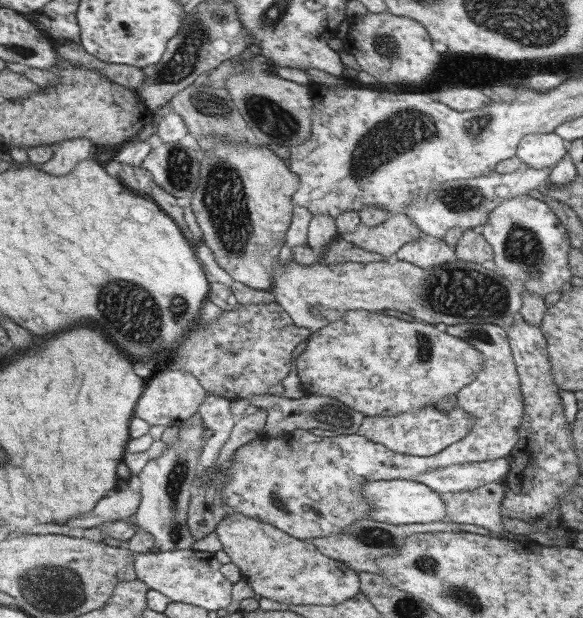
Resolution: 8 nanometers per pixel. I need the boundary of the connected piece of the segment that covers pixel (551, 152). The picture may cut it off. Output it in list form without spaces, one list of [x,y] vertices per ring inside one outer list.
[[[526,133],[516,143],[514,155],[528,167],[554,167],[566,151],[562,149],[562,137],[556,133]]]

